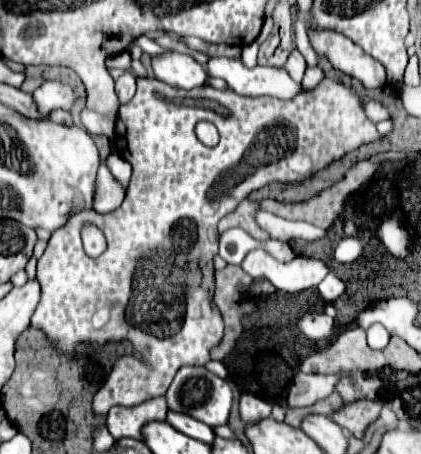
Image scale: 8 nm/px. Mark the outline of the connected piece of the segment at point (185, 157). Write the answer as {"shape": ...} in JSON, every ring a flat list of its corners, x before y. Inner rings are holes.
{"shape":[[147,76,147,78,137,78,137,94,133,96,133,100,130,100,129,104,120,105,117,116,117,126,115,126,115,146,117,150,119,150,119,156,121,156,123,160,127,160,127,162,131,164,131,168,133,168,131,182,129,182,129,186,127,186,127,190,125,190,125,200,121,202,121,206,119,206,117,210,113,210,113,212,109,212,109,214,99,214,99,212,95,212,95,210,81,210,81,212,71,214,69,220,67,220,61,228,57,228,57,230,51,234,49,244,47,244,43,256,39,258,39,264,37,264,37,280,39,280,39,284,41,284,41,302,39,302,37,308,35,308,35,314,33,314,33,318,31,318,31,326,41,328,41,330,47,334,47,338,49,338,59,350,63,350,65,354,71,356,73,350,75,350,75,346,81,344,81,342,89,342,89,344,91,344,91,342,99,342,99,344,103,344,103,342,123,340,123,338,131,340,133,346,135,346,135,350,139,350,139,356,135,356,135,354,125,354,125,356,121,356,121,358,115,362,115,366,113,366,109,376,107,376,107,380,97,394,95,394,93,412,103,412,109,404,111,404,111,406,117,406,117,404,113,404,113,400,119,400,119,402,121,402,121,400,127,400,127,402,131,402,131,406,135,406,133,400,137,400,137,398,139,398,139,402,143,402,143,400,149,400,149,398,163,396,163,394,167,392,167,388,169,388,169,384,171,384,175,372,177,372,181,366,185,366,185,364,189,364,189,366,203,366,205,362,209,362,209,350,211,350,215,344,219,344,219,340,223,338,223,320,221,320,219,310,215,308,215,304,213,304,213,300,211,300,213,282,215,282,215,276,213,276,213,256,217,254,217,240,219,240,217,222,219,222,223,216,227,216,229,212,233,212,233,210,237,208,237,204,239,204,241,200,245,200,253,190,263,188,263,186,269,184,269,182,301,182,301,180,309,178,313,172,317,172,319,168,325,168,325,166,331,164,333,160,339,160,343,154,347,154,347,152,359,148,361,144,367,144,367,142,373,142,373,140,379,140,379,138,381,138,381,134,377,132,375,124,369,122,369,118,365,116,361,100,353,94,351,88,347,88,347,86,343,86,341,82,335,82,335,80,331,80,331,78,323,78,323,80,321,80,315,88,311,88,311,90,301,90,301,92,299,92,295,98,291,98,291,100,279,100,279,98,273,98,273,96,255,96,255,98,251,98,251,96,241,96,241,94,237,94,237,92,233,92,233,90,225,90,225,92,223,92,223,90,217,90,217,88,211,88,211,86,199,86,199,88,193,88,193,90,175,90,175,88,171,88,171,86,167,86,167,84,163,84,161,80,151,78,151,76],[187,98,215,100,215,102,219,102,221,106,225,106,225,108,229,110,229,114,217,114,215,110,203,108,201,104,197,104,197,106,181,104,181,106,179,106,179,108,191,108,191,112,195,112,195,124,201,122,201,120,207,120,207,122,213,122,213,124,217,126,217,130,219,130,219,134,221,134,221,142,219,142,217,146,213,146,213,148,203,146,203,144,197,140,197,136,195,136,195,126,189,124,189,118,185,118,185,120,183,120,183,118,177,118,179,108,171,108,171,104,179,104,179,102,183,102,183,100,187,100],[83,222,93,222,95,226,99,226,99,228,103,230,103,234,105,234,105,238,107,238,107,250,105,250,101,256,97,256,97,258,87,256,85,250,83,250,83,242,81,242,81,224,83,224],[165,324,171,328,171,334,167,334]]}

